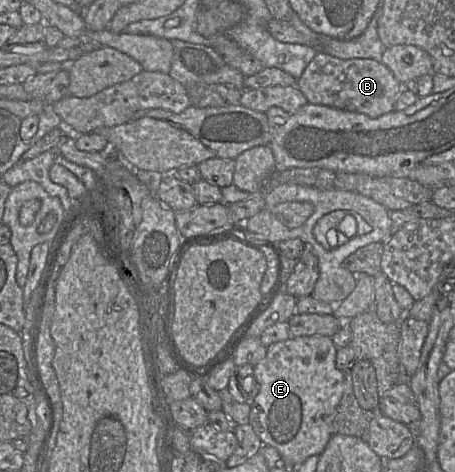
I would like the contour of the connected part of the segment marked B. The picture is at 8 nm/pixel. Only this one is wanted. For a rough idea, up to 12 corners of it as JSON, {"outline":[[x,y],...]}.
{"outline":[[317,52],[296,86],[310,104],[373,119],[403,84],[381,62]]}

